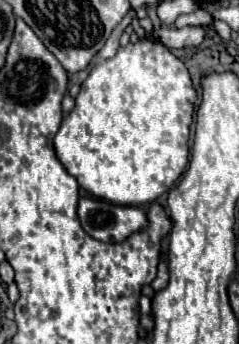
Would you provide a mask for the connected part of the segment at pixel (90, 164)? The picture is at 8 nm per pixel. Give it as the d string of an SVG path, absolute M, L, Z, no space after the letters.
M139 39L121 47L115 57L99 61L83 81L75 109L63 119L55 135L55 153L61 165L93 197L117 205L143 205L167 193L189 161L189 125L197 93L187 67L159 41Z

